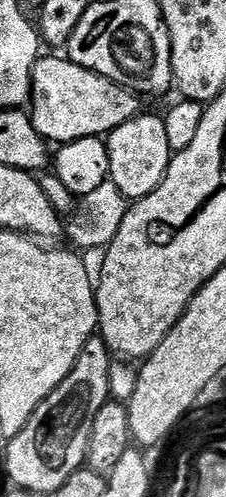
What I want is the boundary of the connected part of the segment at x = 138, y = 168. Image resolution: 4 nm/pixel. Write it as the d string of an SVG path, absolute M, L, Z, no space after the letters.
M139 114L134 120L123 122L107 137L110 154L110 172L108 179L124 194L126 200L136 202L151 194L163 182L169 169L171 153L167 142L167 126L158 116Z

